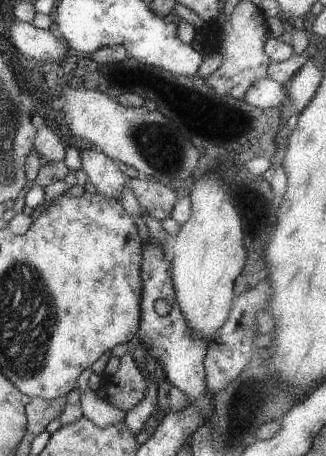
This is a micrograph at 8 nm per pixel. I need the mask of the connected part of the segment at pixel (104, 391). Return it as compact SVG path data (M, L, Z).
M126 352L119 360L118 369L110 377L104 376L95 392L99 398L126 412L143 398L148 382L141 376L129 353Z

